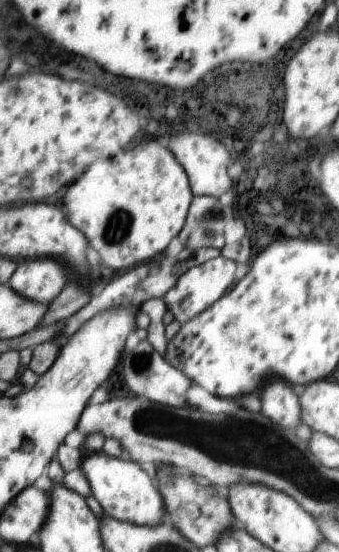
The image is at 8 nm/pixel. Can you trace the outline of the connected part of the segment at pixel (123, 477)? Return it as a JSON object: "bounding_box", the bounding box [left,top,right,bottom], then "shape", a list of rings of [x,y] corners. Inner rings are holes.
{"bounding_box":[82,451,166,526],"shape":[[[85,451],[82,470],[92,485],[92,494],[105,513],[112,518],[132,524],[158,526],[162,516],[166,517],[162,496],[148,478],[148,474],[135,462],[126,462],[119,457],[107,456],[103,452]]]}

